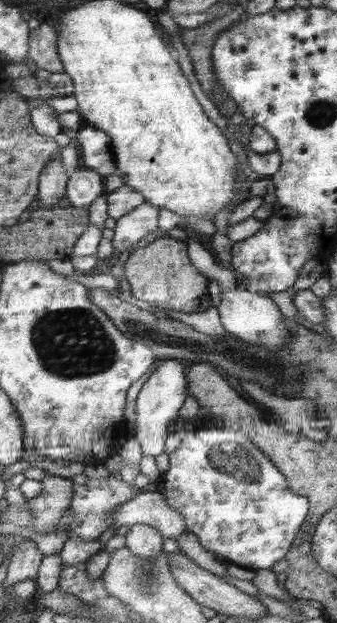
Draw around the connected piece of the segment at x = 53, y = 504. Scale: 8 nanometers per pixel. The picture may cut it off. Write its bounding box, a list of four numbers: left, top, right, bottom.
[30,474,76,535]

